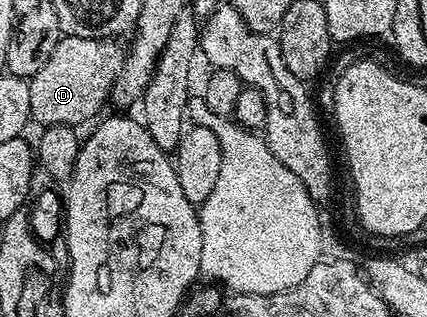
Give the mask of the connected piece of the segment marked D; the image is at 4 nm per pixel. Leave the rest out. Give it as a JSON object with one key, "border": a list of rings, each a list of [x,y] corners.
{"border":[[[62,36],[61,41],[51,51],[51,59],[39,67],[35,76],[28,78],[29,90],[31,91],[31,118],[38,121],[38,126],[47,125],[71,125],[81,127],[84,121],[89,121],[101,108],[105,101],[110,100],[113,92],[113,84],[119,75],[122,63],[125,62],[125,53],[117,46],[118,42],[113,39],[83,39],[82,37]]]}

